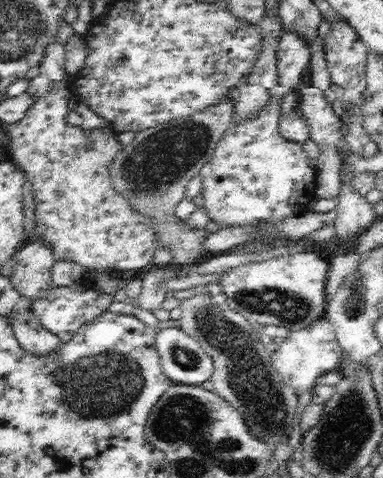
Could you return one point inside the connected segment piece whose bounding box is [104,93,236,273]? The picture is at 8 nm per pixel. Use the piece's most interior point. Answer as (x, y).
(151, 172)

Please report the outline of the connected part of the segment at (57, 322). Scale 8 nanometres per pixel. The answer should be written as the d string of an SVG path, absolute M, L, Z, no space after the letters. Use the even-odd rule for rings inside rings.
M85 283L68 288L54 287L45 299L37 300L32 305L41 323L58 334L64 331L76 332L85 322L106 311L111 302L110 297L100 295L90 284Z

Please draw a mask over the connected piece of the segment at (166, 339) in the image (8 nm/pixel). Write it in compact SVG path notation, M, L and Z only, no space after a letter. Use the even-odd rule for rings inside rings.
M181 328L158 330L155 345L164 374L173 382L202 384L213 375L213 358L207 350Z

